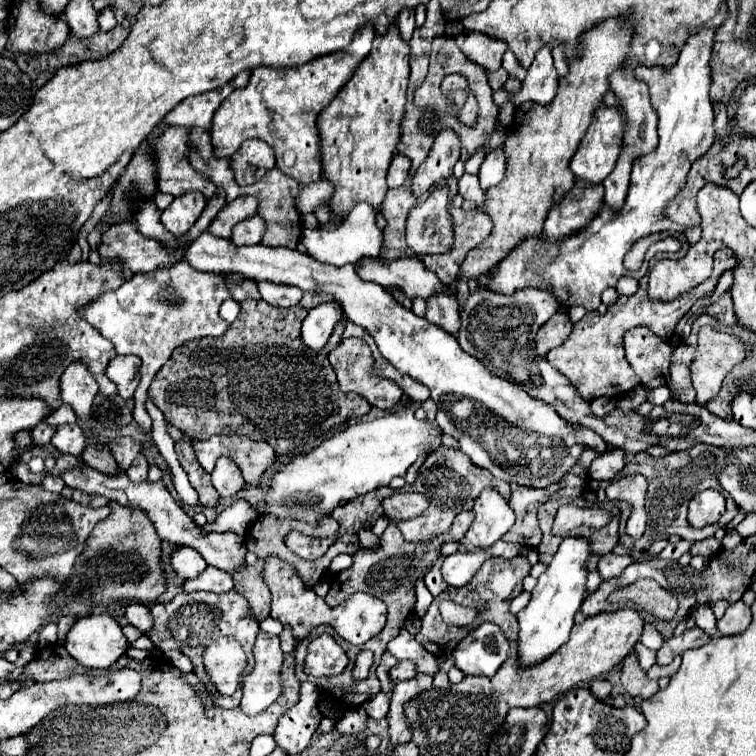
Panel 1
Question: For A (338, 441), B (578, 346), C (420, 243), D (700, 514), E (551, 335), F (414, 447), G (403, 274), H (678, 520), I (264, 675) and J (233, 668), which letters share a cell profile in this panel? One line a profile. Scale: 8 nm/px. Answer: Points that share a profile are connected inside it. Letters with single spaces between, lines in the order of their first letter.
A F
B
C
D
E
G
H
I
J

